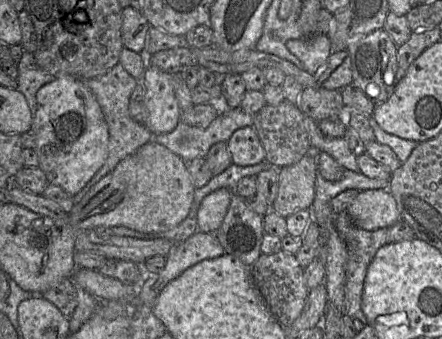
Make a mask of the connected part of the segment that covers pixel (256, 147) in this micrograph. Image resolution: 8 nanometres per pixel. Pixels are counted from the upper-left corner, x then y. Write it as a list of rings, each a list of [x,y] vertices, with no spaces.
[[[254,126],[237,129],[227,142],[233,164],[256,165],[265,160],[265,150]]]

